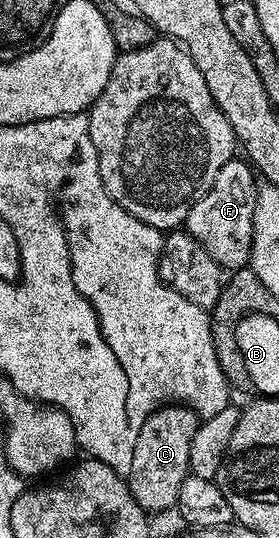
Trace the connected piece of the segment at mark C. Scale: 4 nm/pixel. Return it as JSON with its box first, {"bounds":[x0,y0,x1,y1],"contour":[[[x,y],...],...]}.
{"bounds":[128,403,199,515],"contour":[[[166,403],[155,409],[144,427],[140,427],[128,484],[136,503],[148,515],[177,506],[180,483],[190,473],[190,448],[199,424],[198,414],[189,405]]]}

